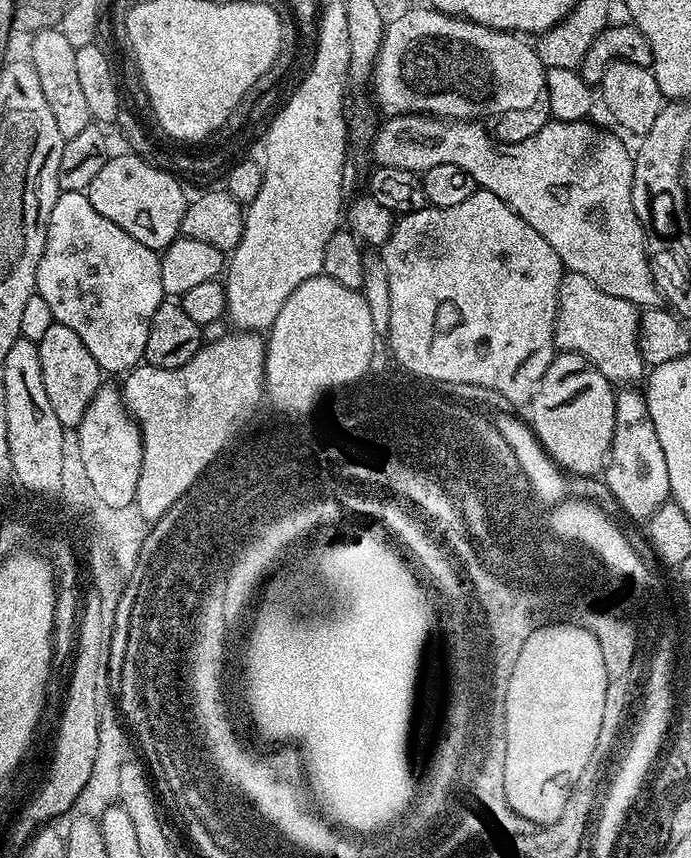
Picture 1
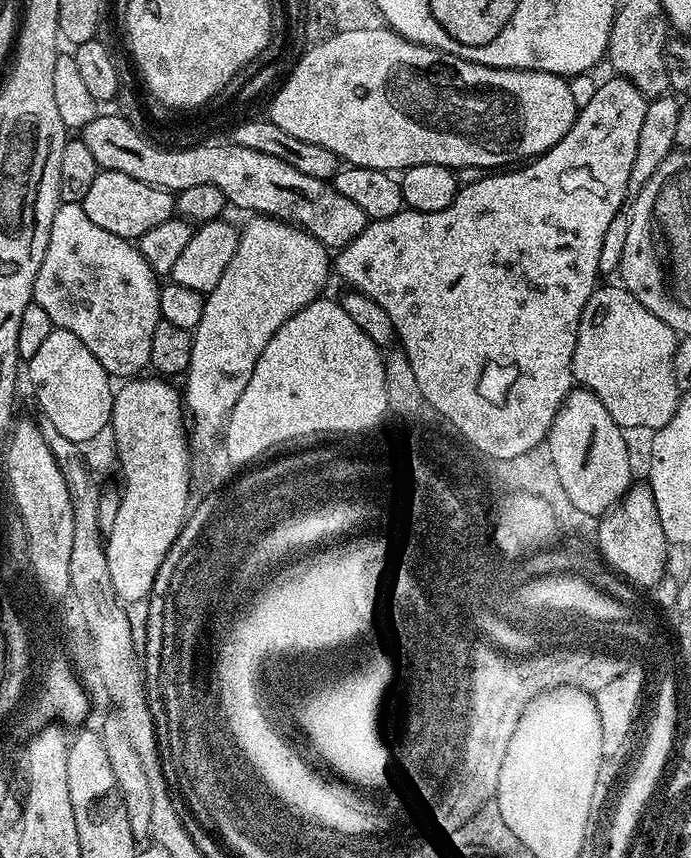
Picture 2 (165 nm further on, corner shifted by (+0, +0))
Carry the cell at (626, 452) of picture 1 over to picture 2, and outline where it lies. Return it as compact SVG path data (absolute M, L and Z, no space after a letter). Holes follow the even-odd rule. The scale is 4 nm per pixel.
M633 483L627 494L600 520L598 542L605 563L637 589L655 589L664 579L669 543L662 530L662 518L658 518L658 502L654 502L647 483Z

